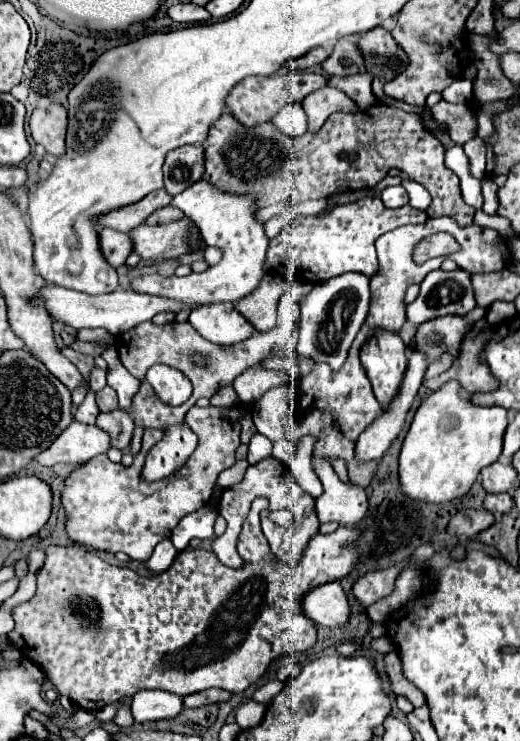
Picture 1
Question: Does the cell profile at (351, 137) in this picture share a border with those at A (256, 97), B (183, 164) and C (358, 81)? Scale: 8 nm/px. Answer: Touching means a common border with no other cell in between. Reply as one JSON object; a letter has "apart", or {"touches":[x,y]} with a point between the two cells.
{"A":{"touches":[244,125]},"B":{"touches":[203,162]},"C":{"touches":[367,107]}}

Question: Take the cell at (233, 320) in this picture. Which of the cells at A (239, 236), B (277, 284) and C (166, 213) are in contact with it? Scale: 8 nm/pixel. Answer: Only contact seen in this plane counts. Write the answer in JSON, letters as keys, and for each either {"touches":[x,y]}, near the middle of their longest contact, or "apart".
{"A":{"touches":[213,303]},"B":{"touches":[243,316]},"C":"apart"}

